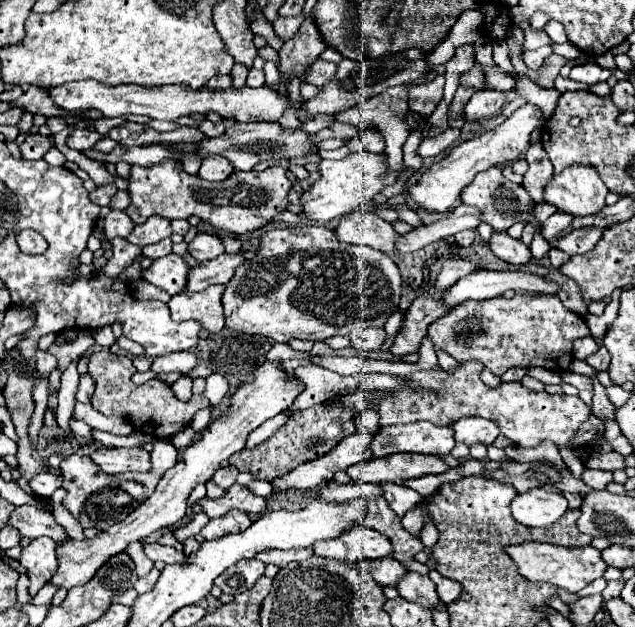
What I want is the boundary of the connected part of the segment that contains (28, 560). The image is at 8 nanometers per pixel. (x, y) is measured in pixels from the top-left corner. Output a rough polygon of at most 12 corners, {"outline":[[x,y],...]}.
{"outline":[[36,538],[18,558],[30,572],[30,596],[56,574],[56,542]]}

